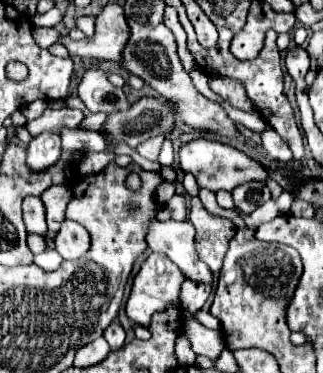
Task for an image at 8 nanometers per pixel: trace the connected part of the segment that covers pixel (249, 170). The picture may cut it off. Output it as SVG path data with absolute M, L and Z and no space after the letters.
M198 138L198 140L192 140L192 142L184 144L178 150L178 162L180 162L182 172L192 174L196 178L200 188L208 188L212 192L218 192L218 190L232 192L240 184L268 178L268 168L264 168L258 160L246 156L244 152L240 152L234 146L214 142L214 140L206 140L206 138Z

